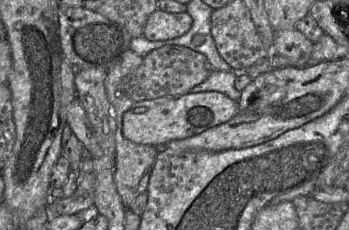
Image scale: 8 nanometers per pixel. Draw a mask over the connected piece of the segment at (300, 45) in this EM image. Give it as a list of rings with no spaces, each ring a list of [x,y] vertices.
[[[295,28],[275,30],[272,51],[291,61],[292,67],[306,67],[313,42]]]

